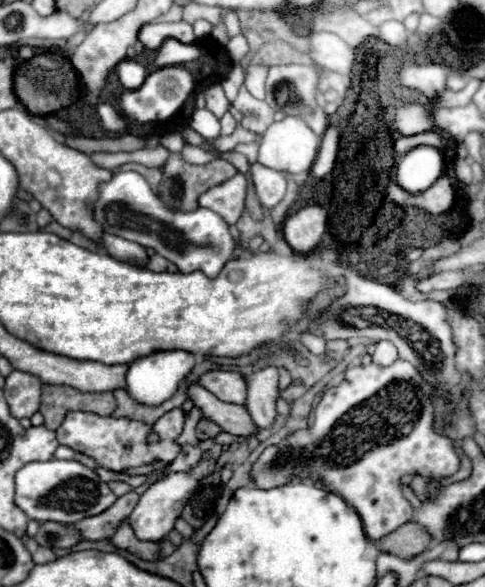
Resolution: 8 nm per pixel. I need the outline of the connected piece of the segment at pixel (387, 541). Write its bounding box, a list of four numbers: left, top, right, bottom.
[377,521,429,559]

